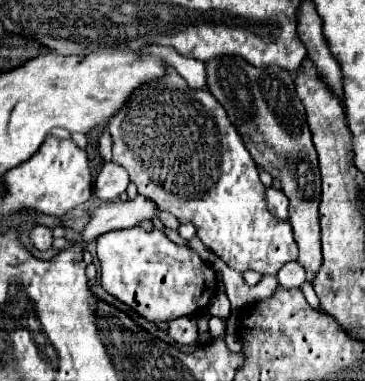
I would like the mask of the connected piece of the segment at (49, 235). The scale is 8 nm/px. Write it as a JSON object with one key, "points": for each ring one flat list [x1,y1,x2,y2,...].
{"points":[[39,225,31,231,31,241,33,245,39,249,39,251,47,251,53,247,53,229,45,227,45,225]]}

